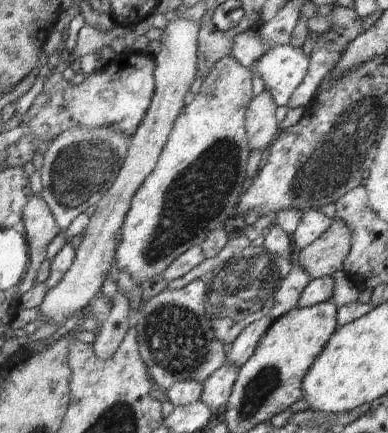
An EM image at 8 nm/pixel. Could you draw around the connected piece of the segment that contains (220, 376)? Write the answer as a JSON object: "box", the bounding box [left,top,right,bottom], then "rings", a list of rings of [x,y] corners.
{"box":[201,362,239,414],"rings":[[[226,362],[203,382],[201,401],[211,408],[212,414],[228,402],[239,368]]]}

